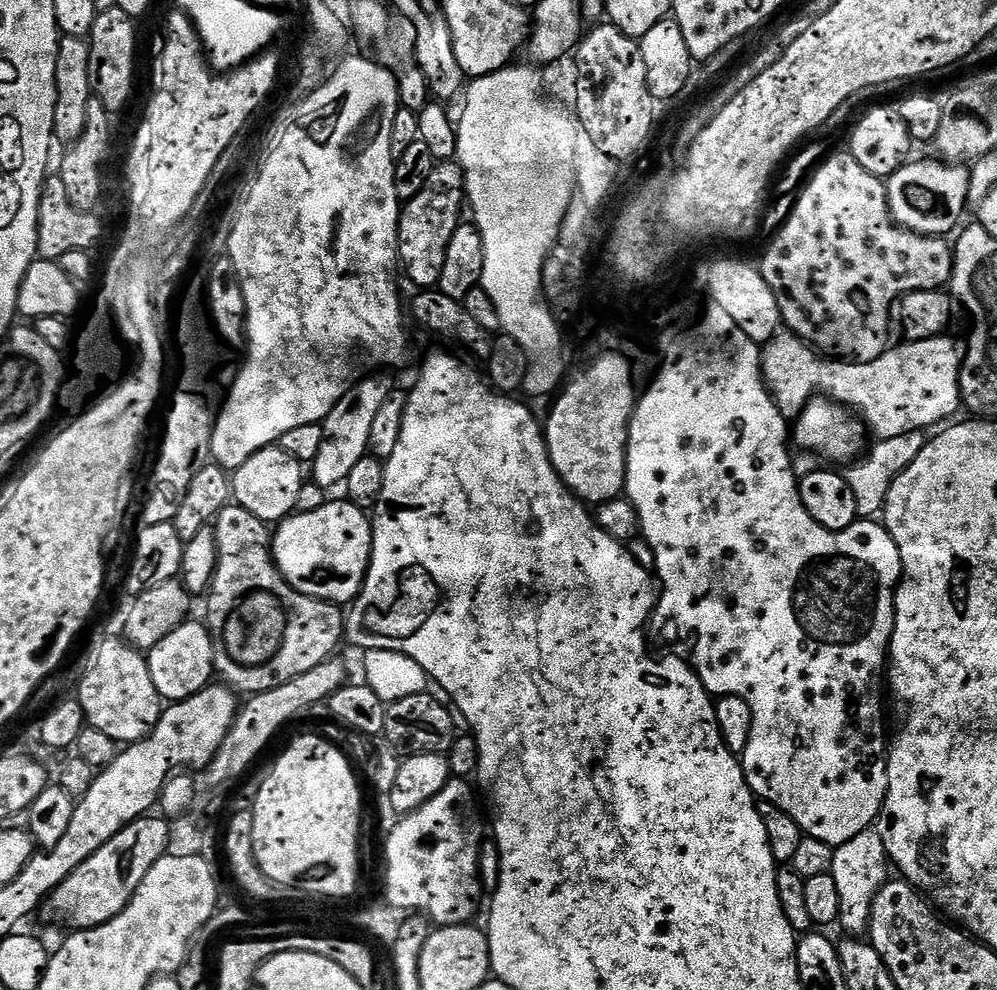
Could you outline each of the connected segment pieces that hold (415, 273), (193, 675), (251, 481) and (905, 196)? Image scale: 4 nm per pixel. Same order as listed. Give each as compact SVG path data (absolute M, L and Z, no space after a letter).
M437 163L436 169L426 178L426 186L415 198L403 205L400 214L400 246L398 260L402 272L409 276L420 290L432 290L440 283L442 266L446 262L446 246L454 238L454 230L462 223L460 207L465 207L464 171L459 163Z
M187 620L171 631L170 634L149 649L148 669L163 701L176 703L192 697L207 687L214 676L212 636L205 623Z
M279 446L258 450L242 466L231 473L232 500L242 510L254 514L263 524L275 526L296 512L298 490L306 483L306 472L299 460L283 452Z
M940 158L931 159L913 159L887 177L888 209L892 211L892 219L899 227L909 228L911 232L923 236L944 238L949 235L947 232L957 231L956 223L963 218L964 208L969 207L969 169L956 162L945 162Z

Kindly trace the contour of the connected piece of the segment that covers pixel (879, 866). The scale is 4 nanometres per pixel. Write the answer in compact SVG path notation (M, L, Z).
M869 830L867 832L863 832L862 834L858 834L858 838L850 838L850 842L846 842L842 847L835 849L832 854L832 870L830 875L834 878L834 886L838 886L838 906L840 907L840 919L838 921L839 927L844 927L849 937L852 938L860 938L867 933L868 923L872 921L872 903L874 902L874 898L878 893L880 893L881 888L884 887L885 884L889 883L890 876L888 876L888 868L890 872L890 861L888 859L888 855L886 855L886 846L882 842L882 838L880 837L880 833L875 830Z

